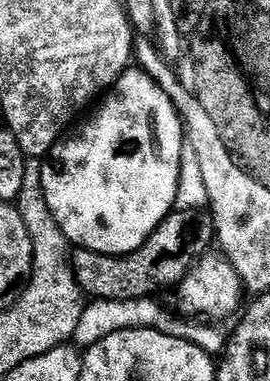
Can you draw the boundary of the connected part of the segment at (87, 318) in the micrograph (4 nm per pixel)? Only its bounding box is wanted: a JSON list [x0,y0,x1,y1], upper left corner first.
[72,299,224,356]

